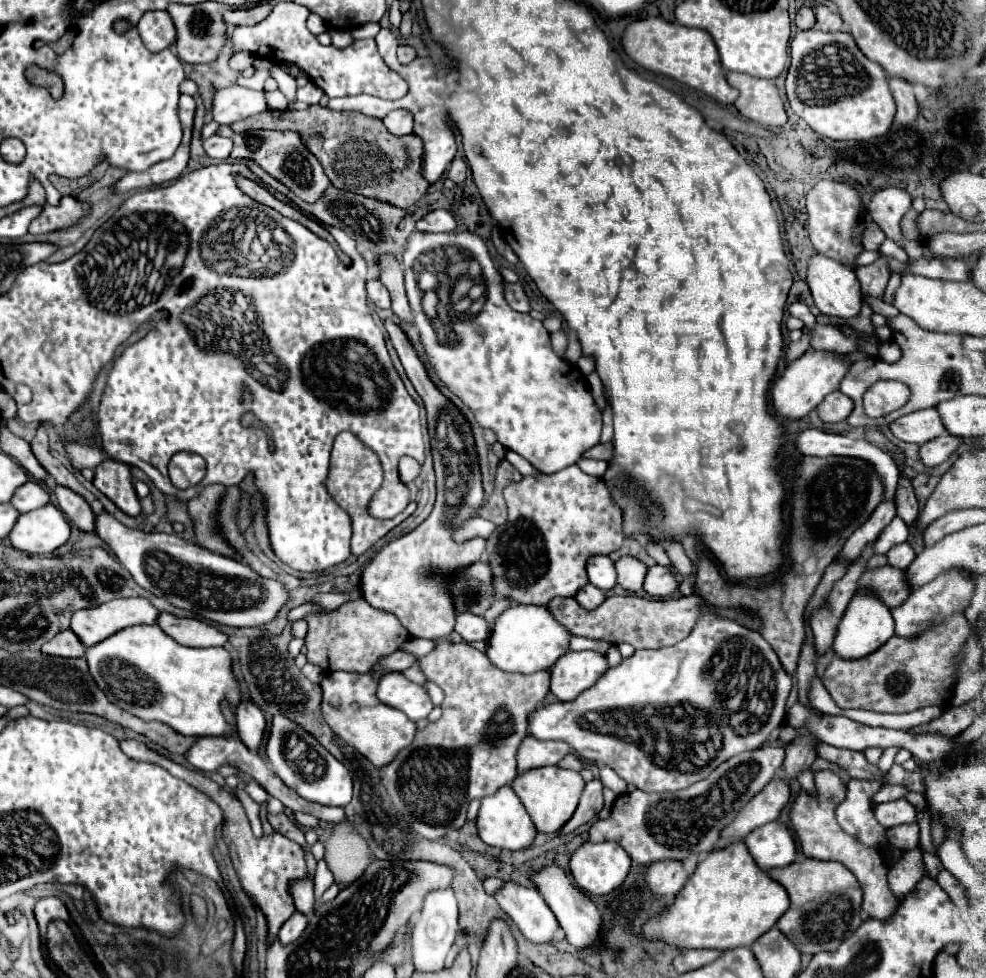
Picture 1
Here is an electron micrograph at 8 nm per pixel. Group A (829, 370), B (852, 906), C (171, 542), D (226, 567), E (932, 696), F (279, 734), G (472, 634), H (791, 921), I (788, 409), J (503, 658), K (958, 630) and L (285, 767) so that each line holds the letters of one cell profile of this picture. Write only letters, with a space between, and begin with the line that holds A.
A I
B H
C D
E K
F L
G
J

